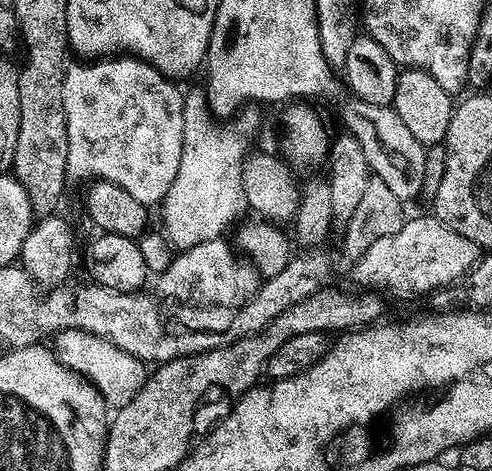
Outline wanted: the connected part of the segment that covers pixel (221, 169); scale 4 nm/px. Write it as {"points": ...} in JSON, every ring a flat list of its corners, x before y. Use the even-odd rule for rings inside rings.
{"points":[[189,91,185,94,182,104,182,149,180,165,176,177,166,195,161,196,162,227,165,238,174,249,195,247,207,239,219,238,220,233,246,209,246,202,241,183,242,162,253,150,253,143,262,129,262,117,255,108,241,113,240,117,229,127,228,134,214,131,214,121,208,111,205,95,200,91]]}

